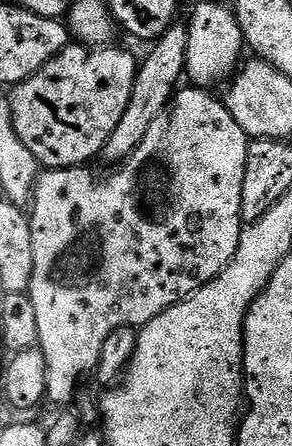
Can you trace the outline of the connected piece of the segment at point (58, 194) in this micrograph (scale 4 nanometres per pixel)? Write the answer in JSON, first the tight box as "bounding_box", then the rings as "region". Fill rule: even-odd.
{"bounding_box":[28,86,250,404],"region":[[[205,86],[182,87],[174,95],[165,113],[155,122],[151,122],[151,130],[147,130],[147,138],[133,151],[124,162],[110,167],[110,172],[102,176],[96,176],[92,167],[82,166],[79,168],[51,168],[42,171],[37,178],[37,185],[33,191],[33,203],[29,225],[31,226],[31,246],[35,249],[35,270],[31,274],[31,286],[28,295],[31,298],[31,306],[35,306],[35,314],[39,322],[37,331],[37,344],[39,345],[49,374],[47,376],[47,400],[53,404],[74,403],[79,391],[81,376],[85,376],[96,369],[99,358],[103,354],[103,342],[107,342],[107,334],[119,330],[119,326],[136,328],[145,327],[147,322],[159,318],[163,310],[175,306],[181,300],[186,300],[192,292],[198,292],[204,284],[210,284],[217,275],[225,269],[235,258],[235,250],[239,250],[239,238],[243,221],[241,219],[241,207],[243,206],[243,174],[247,170],[247,150],[249,149],[250,136],[235,122],[231,110],[225,104],[220,95],[212,96],[210,89]],[[152,164],[158,164],[165,171],[165,193],[162,194],[162,204],[145,204],[145,184],[141,181],[141,175]]]}

